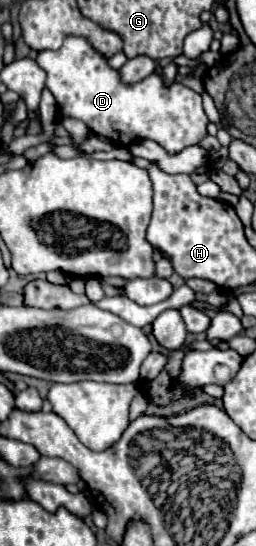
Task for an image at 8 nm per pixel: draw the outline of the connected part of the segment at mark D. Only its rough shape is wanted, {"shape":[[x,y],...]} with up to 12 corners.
{"shape":[[86,37],[36,63],[60,115],[118,147],[208,135],[200,93],[156,71],[126,85]]}

